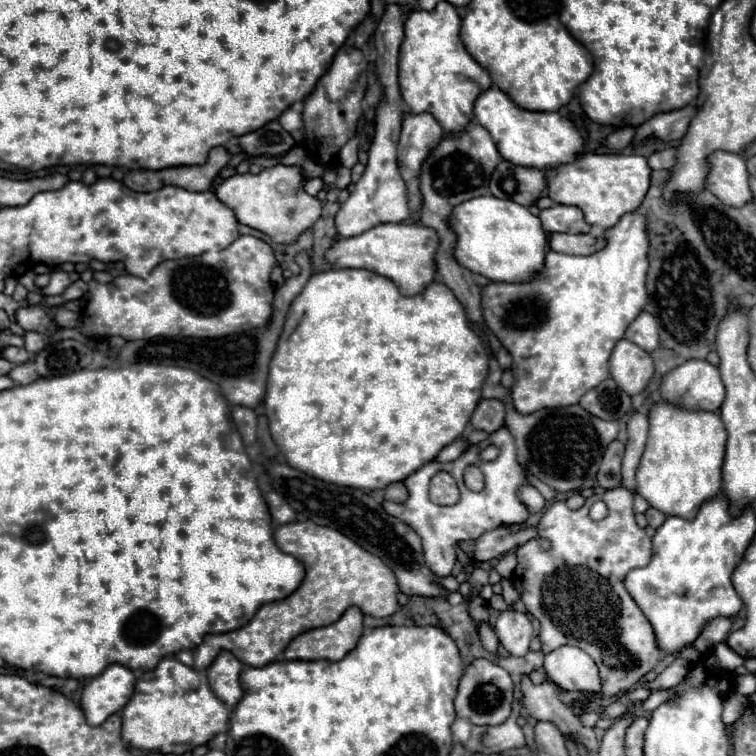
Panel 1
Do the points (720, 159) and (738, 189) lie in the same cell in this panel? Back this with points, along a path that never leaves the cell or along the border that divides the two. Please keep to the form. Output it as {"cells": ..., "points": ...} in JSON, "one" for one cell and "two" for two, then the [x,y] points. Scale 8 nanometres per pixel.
{"cells":"one","points":[[737,165]]}

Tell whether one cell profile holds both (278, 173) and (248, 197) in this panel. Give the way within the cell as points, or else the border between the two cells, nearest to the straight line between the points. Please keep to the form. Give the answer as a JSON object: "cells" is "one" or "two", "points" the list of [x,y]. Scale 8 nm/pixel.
{"cells":"one","points":[[258,188],[251,193]]}

